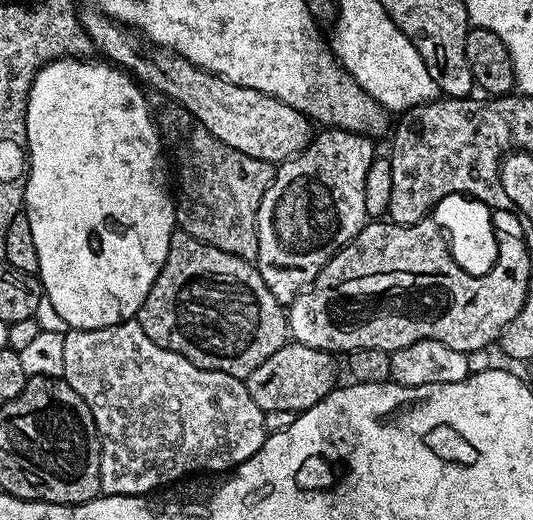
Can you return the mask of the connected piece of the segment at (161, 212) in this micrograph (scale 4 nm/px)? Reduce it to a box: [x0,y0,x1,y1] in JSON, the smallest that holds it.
[22,58,178,330]

